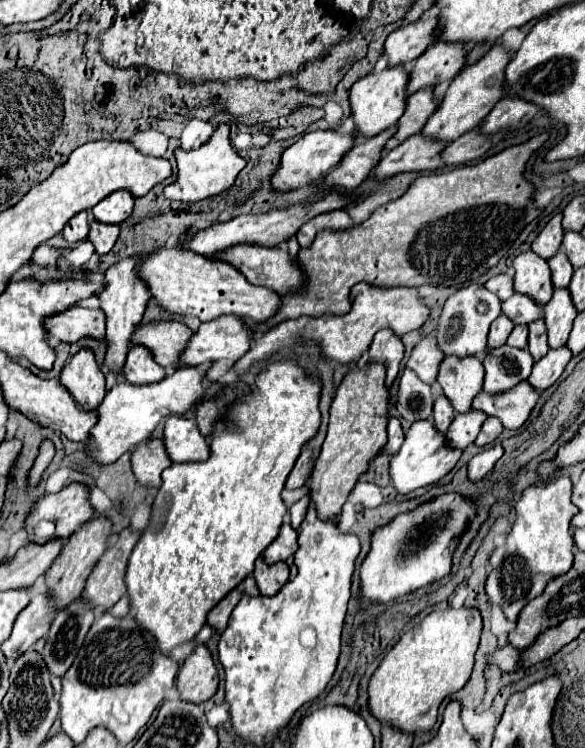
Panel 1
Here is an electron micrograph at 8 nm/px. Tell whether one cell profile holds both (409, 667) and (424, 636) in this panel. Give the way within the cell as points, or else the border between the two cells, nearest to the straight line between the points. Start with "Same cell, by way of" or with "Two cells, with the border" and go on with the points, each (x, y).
Same cell, by way of (420, 652)

